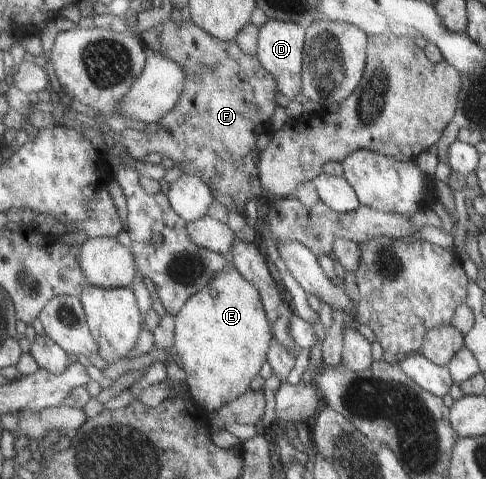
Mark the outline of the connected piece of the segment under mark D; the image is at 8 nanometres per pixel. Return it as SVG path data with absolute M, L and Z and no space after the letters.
M267 19L259 28L256 56L262 66L274 76L277 88L290 101L301 92L301 68L305 48L306 28L294 22Z

